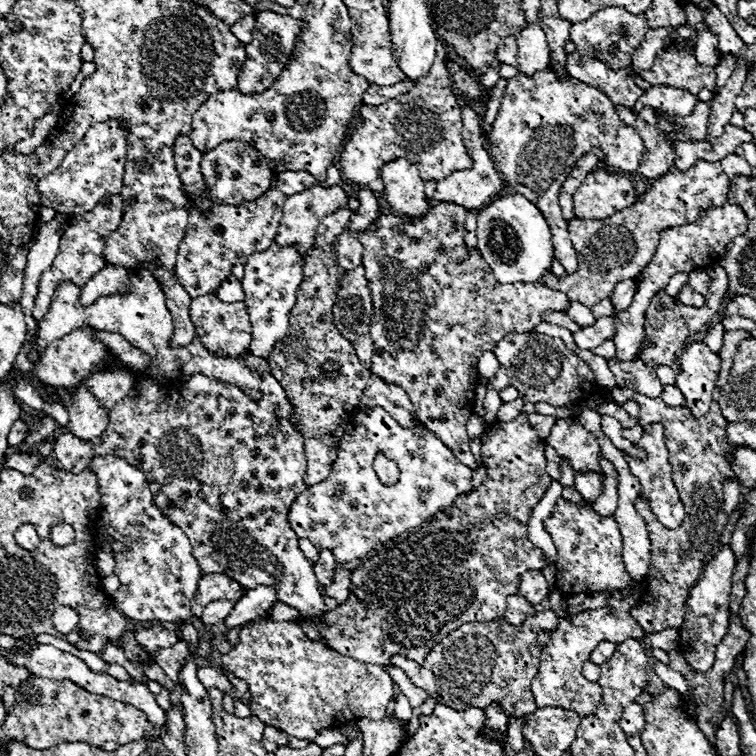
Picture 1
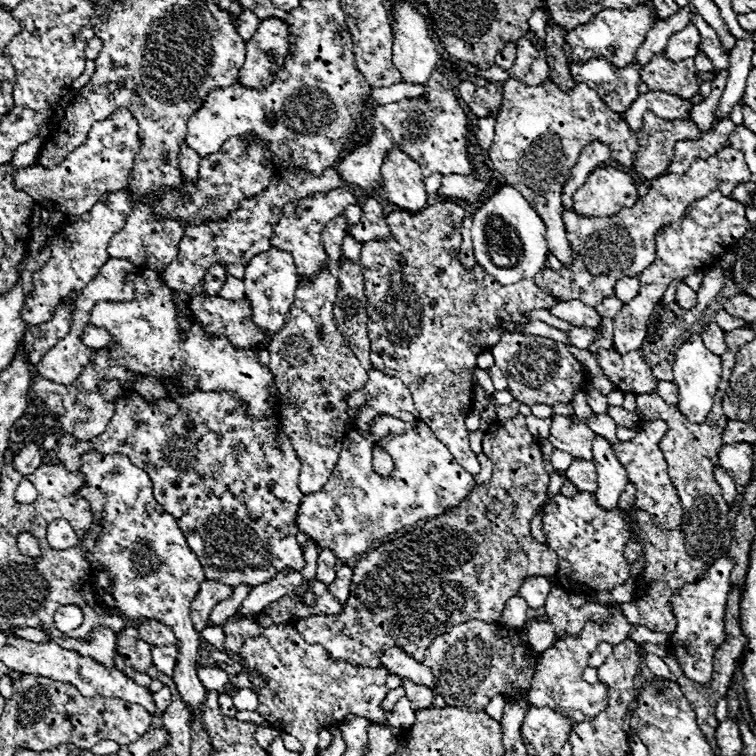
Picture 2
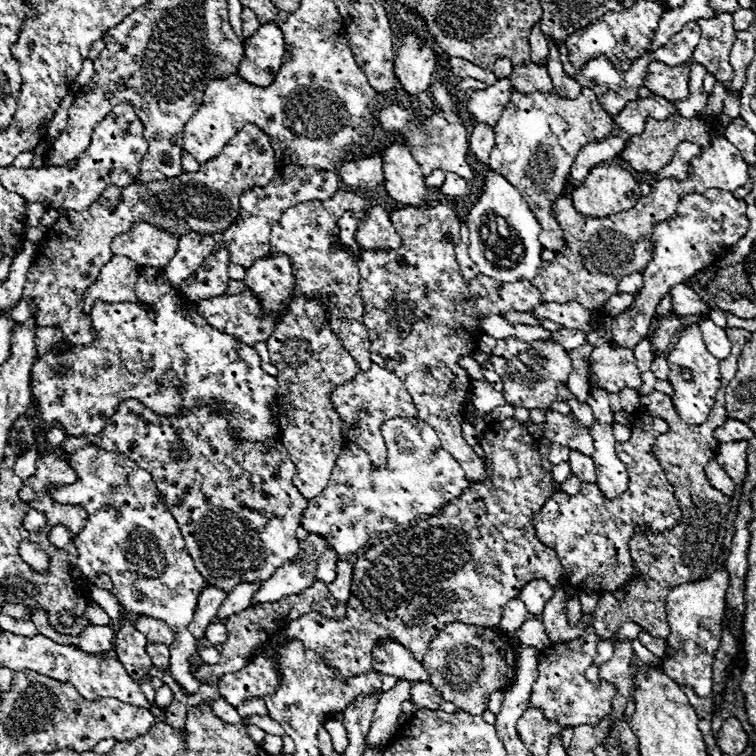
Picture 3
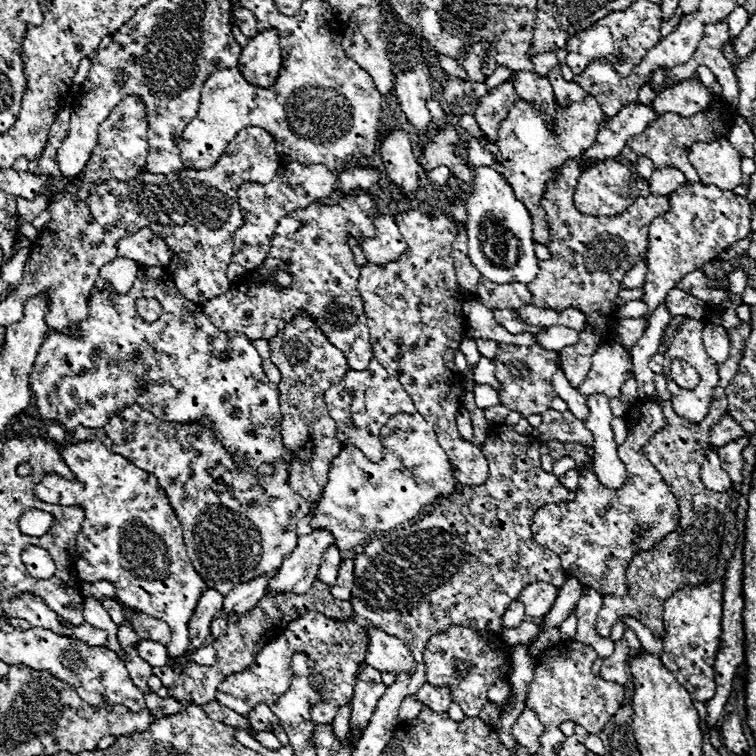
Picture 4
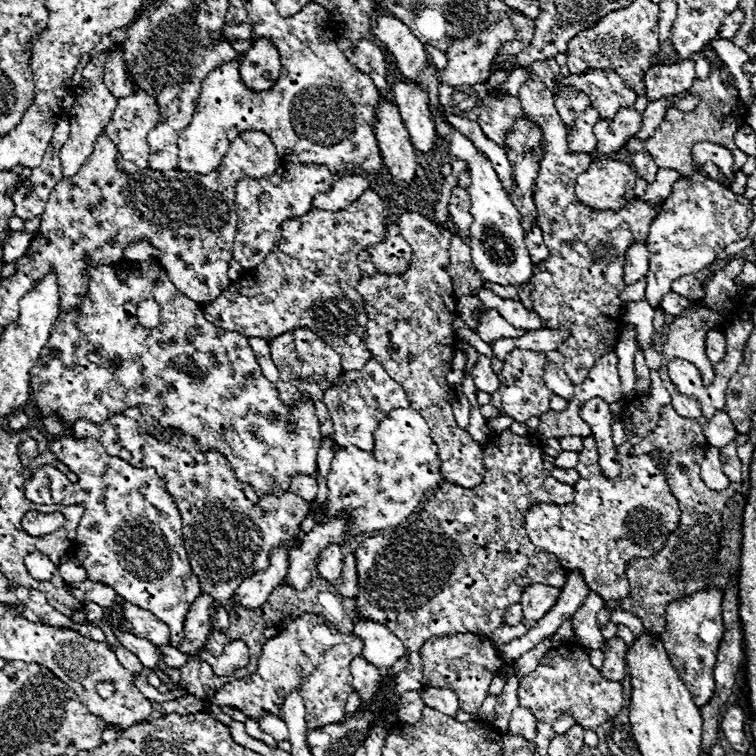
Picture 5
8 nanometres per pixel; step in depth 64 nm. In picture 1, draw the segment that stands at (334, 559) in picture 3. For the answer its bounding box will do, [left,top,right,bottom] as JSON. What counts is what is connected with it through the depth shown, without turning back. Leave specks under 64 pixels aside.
[314,550,336,586]

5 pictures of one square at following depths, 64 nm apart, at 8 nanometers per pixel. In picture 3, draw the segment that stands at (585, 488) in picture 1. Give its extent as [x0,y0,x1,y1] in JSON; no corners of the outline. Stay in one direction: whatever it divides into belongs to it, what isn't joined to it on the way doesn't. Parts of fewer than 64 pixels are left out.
[570,452,596,482]

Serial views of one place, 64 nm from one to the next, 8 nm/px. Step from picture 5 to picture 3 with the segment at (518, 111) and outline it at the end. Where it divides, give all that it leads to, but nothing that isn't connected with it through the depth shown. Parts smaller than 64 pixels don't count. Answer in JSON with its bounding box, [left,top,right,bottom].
[468,78,512,128]

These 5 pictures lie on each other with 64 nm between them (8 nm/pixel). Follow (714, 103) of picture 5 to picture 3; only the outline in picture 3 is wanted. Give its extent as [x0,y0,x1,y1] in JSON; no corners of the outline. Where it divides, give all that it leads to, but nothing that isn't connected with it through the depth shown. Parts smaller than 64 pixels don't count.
[622,116,714,174]

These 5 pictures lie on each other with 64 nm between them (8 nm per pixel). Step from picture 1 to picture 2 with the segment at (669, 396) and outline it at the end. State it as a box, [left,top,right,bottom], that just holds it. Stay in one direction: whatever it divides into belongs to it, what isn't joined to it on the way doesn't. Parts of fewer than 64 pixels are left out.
[657,381,678,404]

